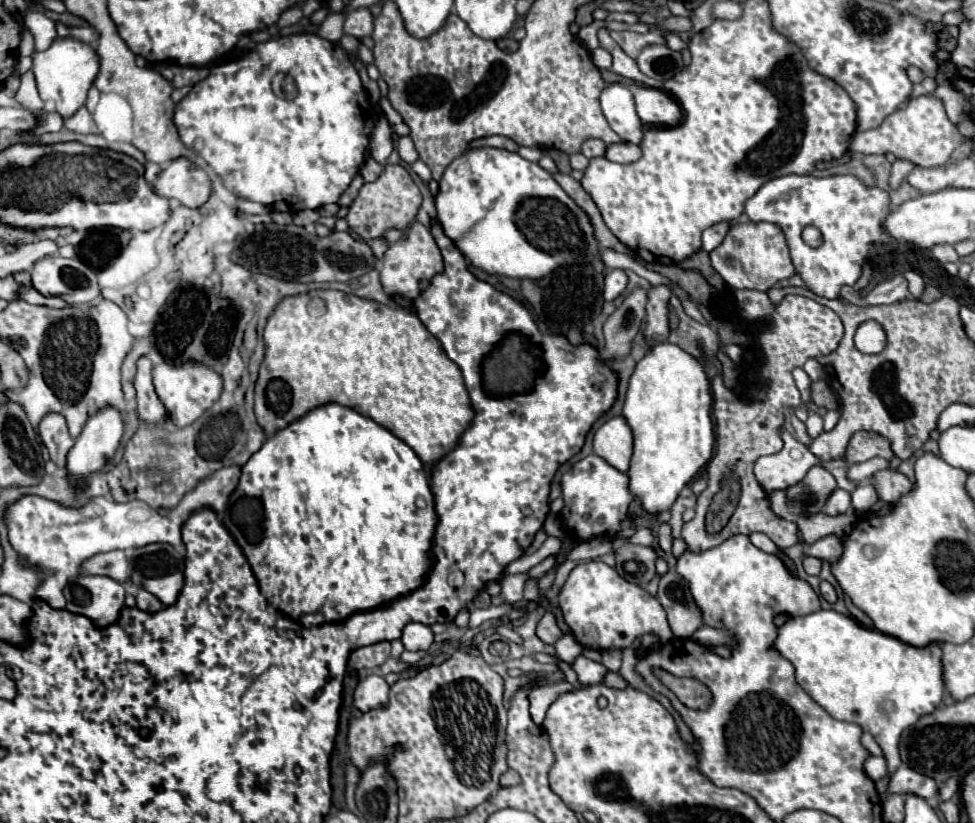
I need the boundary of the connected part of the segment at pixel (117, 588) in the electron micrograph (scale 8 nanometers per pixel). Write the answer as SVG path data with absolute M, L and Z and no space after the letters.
M83 574L77 578L77 584L85 586L91 592L89 606L83 606L79 614L95 620L95 624L109 626L119 618L125 600L125 588L109 576L89 576Z

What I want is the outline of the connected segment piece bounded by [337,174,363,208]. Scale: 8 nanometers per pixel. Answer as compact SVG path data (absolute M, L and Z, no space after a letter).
M357 174L357 176L353 178L351 186L349 186L349 188L343 192L343 196L339 198L339 202L337 202L337 204L339 204L341 208L347 208L347 206L353 202L353 198L357 196L357 192L359 192L359 188L361 188L361 186L363 186L363 180L361 180L361 176Z

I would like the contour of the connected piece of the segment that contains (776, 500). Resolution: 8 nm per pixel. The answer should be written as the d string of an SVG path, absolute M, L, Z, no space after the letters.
M773 490L773 492L769 494L771 508L773 508L773 512L775 512L777 516L783 516L783 518L787 518L787 520L793 520L793 518L797 518L797 514L787 506L787 502L785 502L785 492L787 492L787 490Z

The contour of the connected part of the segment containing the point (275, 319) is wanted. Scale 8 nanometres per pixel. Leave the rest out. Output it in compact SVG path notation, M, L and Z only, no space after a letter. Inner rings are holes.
M315 290L287 296L267 318L263 340L265 358L255 382L255 416L269 436L283 430L287 424L291 424L291 420L297 420L311 408L335 402L373 418L377 424L411 446L423 462L435 464L451 448L455 448L459 436L473 418L471 400L459 366L447 358L439 340L431 336L423 322L407 308L391 308L375 300L365 300L355 294L335 290ZM313 296L327 302L327 312L323 316L315 318L307 312L307 302Z

